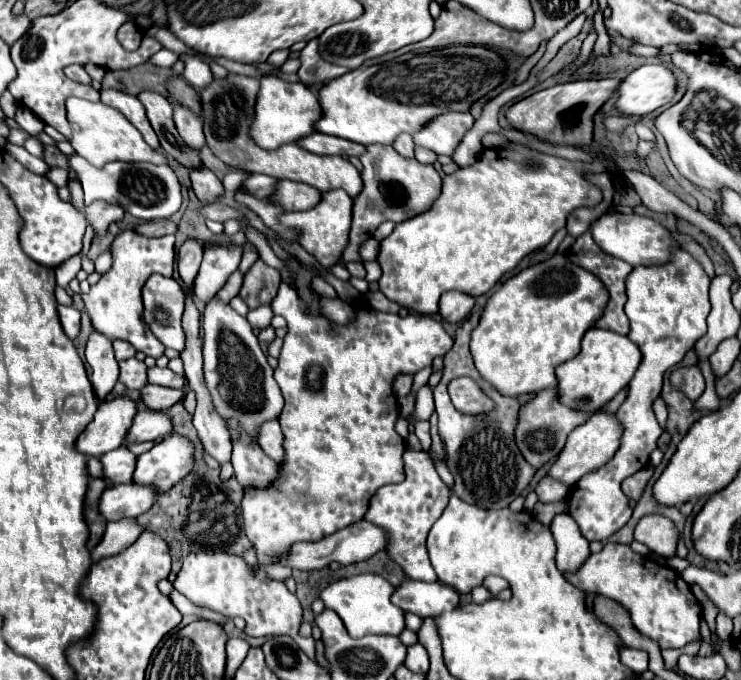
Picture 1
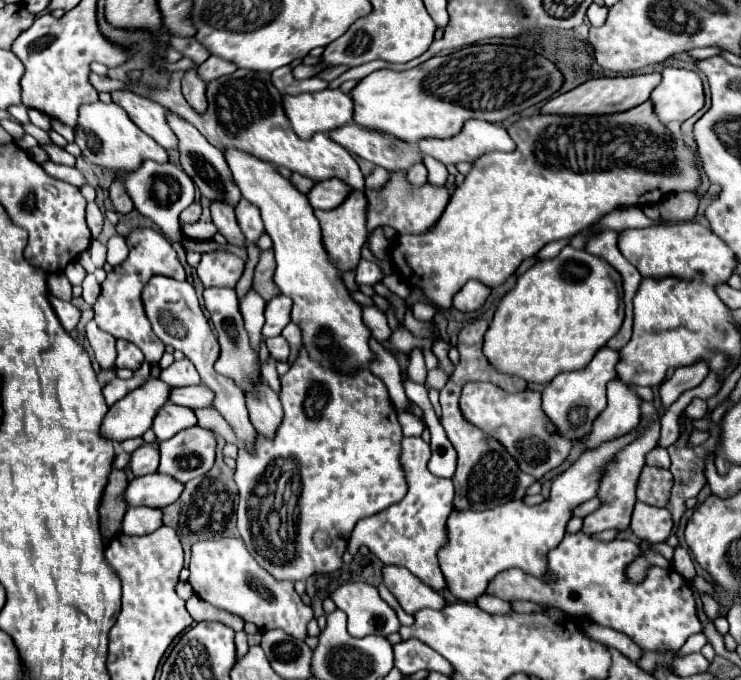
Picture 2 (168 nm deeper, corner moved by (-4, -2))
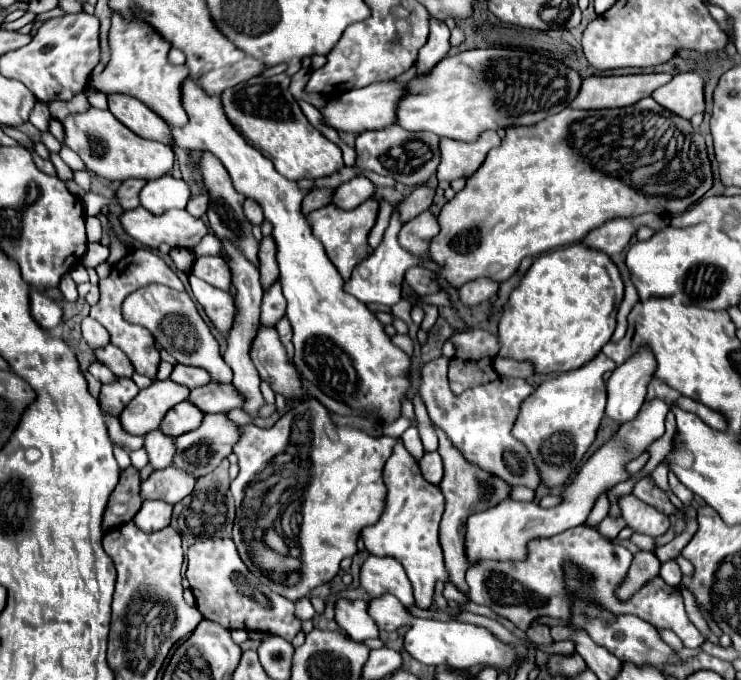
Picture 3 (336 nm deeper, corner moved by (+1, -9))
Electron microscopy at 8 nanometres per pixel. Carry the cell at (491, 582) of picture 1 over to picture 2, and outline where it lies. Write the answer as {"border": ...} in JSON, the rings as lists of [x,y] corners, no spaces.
{"border":[[[582,531],[574,535],[566,533],[562,543],[548,553],[548,571],[556,577],[554,581],[526,575],[520,569],[506,569],[490,579],[486,595],[504,601],[532,601],[558,607],[572,617],[588,615],[590,621],[632,637],[642,649],[678,651],[690,635],[702,633],[702,623],[696,617],[694,595],[688,581],[672,567],[652,567],[644,583],[626,583],[626,565],[638,555],[640,547],[632,541],[600,541]]]}

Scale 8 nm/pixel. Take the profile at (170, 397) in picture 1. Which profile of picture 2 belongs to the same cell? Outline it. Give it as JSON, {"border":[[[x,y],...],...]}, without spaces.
{"border":[[[192,385],[192,387],[176,387],[170,395],[172,403],[180,403],[192,409],[200,409],[200,407],[212,407],[214,403],[214,393],[204,385]]]}

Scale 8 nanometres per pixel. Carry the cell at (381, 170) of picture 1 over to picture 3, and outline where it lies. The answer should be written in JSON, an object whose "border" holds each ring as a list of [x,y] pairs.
{"border":[[[425,210],[423,214],[419,214],[417,218],[409,220],[403,224],[401,232],[399,232],[399,244],[409,250],[411,254],[425,258],[427,254],[427,244],[433,236],[439,234],[439,222],[433,216],[431,210]]]}

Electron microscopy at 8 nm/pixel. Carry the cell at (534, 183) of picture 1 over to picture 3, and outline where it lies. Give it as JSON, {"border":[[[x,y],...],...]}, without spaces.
{"border":[[[653,98],[613,110],[567,108],[533,126],[507,128],[501,144],[489,150],[467,186],[439,212],[441,232],[429,242],[427,258],[441,266],[437,276],[453,288],[477,278],[491,278],[501,284],[513,276],[523,258],[579,242],[589,230],[615,218],[635,218],[647,212],[681,214],[703,198],[711,184],[713,174],[703,136],[689,120],[665,110]]]}

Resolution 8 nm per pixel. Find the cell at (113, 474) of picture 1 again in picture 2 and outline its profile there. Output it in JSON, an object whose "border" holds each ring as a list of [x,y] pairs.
{"border":[[[158,441],[156,443],[144,443],[142,447],[138,447],[132,453],[132,463],[130,463],[130,471],[136,477],[154,473],[158,469],[160,463],[160,449],[158,449]]]}

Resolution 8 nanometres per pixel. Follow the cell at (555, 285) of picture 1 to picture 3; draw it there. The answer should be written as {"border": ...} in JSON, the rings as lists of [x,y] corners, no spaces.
{"border":[[[583,244],[539,256],[503,306],[497,328],[501,344],[497,356],[531,362],[535,374],[581,368],[611,340],[624,288],[615,262]]]}

